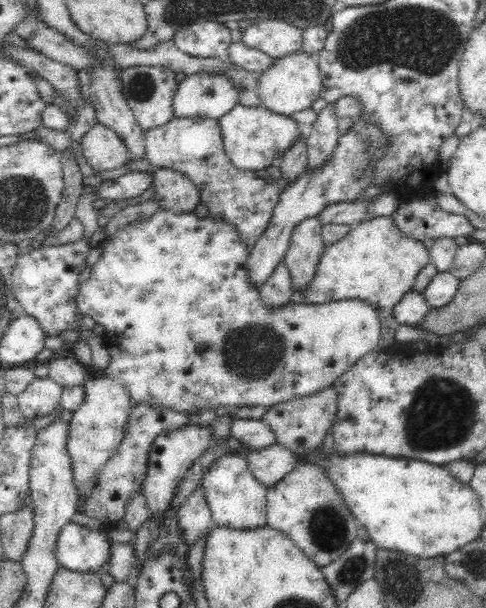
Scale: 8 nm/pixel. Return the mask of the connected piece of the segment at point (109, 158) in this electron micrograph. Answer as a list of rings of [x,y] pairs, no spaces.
[[[97,122],[82,135],[80,151],[94,171],[108,171],[128,163],[127,151],[117,133]]]

